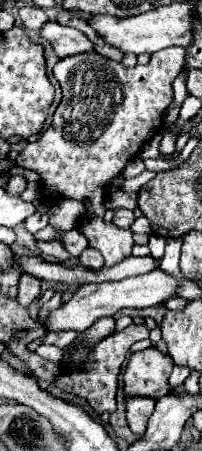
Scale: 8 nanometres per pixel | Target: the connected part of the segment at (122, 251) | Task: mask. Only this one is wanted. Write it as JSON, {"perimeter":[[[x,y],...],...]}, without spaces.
{"perimeter":[[[164,48],[160,52],[154,52],[148,64],[136,64],[134,68],[124,68],[120,62],[114,62],[106,56],[100,56],[96,52],[76,54],[70,58],[60,60],[54,66],[54,78],[62,86],[62,102],[54,112],[50,128],[42,134],[42,138],[34,144],[28,144],[16,158],[16,164],[22,168],[34,170],[40,178],[38,184],[42,184],[46,190],[68,198],[78,200],[84,204],[84,222],[78,228],[80,234],[88,238],[88,244],[96,248],[104,256],[106,266],[114,266],[120,260],[130,256],[130,250],[134,246],[132,232],[116,228],[116,224],[104,222],[104,202],[108,198],[108,184],[118,178],[126,166],[128,160],[140,154],[142,146],[160,132],[164,112],[172,102],[172,82],[174,78],[184,70],[186,66],[186,50],[184,48]]]}

